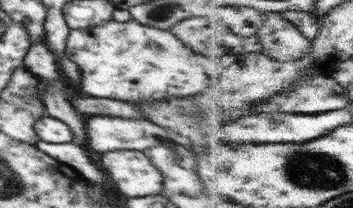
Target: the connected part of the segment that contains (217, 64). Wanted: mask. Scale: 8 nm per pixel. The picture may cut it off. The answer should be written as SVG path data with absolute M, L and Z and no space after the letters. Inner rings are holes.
M108 21L95 27L71 29L66 39L66 56L81 70L81 91L93 97L144 101L173 99L204 93L226 71L226 59L195 53L170 30L133 21Z

